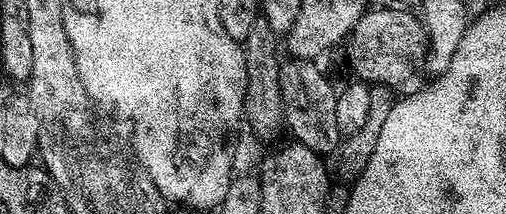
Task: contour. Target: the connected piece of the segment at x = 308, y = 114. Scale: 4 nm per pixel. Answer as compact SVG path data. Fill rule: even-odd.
M287 61L278 72L280 97L282 98L282 122L290 130L293 142L312 149L316 154L330 157L337 152L343 138L340 125L336 125L336 101L338 91L321 71L317 62Z

